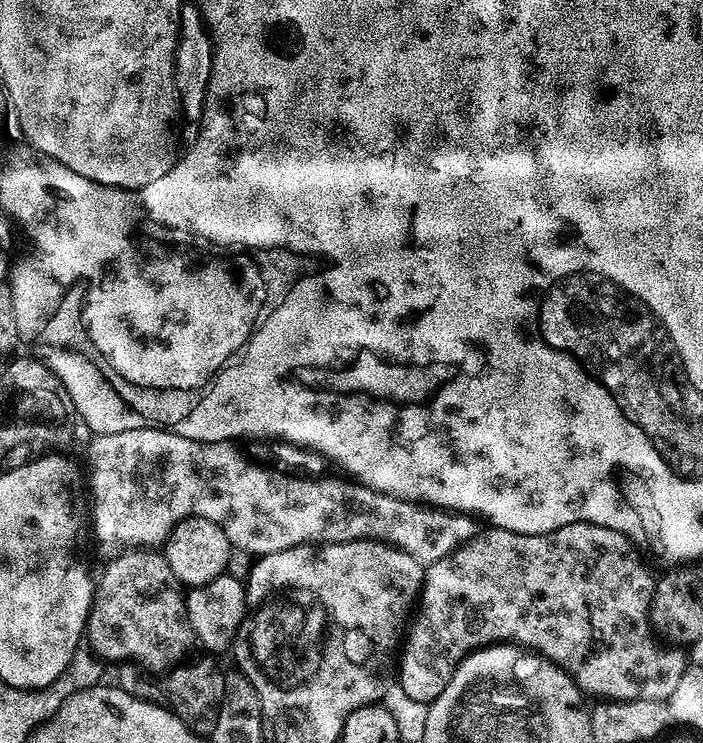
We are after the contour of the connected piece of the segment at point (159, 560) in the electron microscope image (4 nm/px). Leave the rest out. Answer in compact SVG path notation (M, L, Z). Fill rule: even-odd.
M129 551L109 559L104 566L100 580L98 576L95 581L92 605L88 611L87 647L101 661L131 662L152 674L164 674L177 667L187 657L184 655L191 650L192 644L194 645L194 637L188 621L185 589L174 570L170 570L170 562L166 562L163 551Z

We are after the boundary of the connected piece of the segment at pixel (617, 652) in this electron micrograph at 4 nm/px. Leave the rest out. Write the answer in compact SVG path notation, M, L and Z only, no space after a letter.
M571 524L562 526L553 532L546 534L518 534L510 530L493 528L491 526L477 531L475 536L455 548L446 558L438 558L438 562L427 565L424 569L424 584L420 588L418 603L414 608L414 615L406 628L406 635L402 640L402 651L398 656L398 687L406 690L414 702L431 704L446 690L454 670L464 657L471 652L477 652L479 648L490 648L494 644L505 642L519 646L527 651L534 652L538 656L545 656L552 664L558 665L565 674L580 687L585 697L595 698L597 701L605 700L659 700L666 702L678 686L678 678L684 673L686 663L685 653L680 650L669 650L661 646L648 627L648 607L652 596L656 593L656 580L648 573L643 562L639 560L637 549L631 540L627 540L621 532L610 530L606 526L597 524Z

